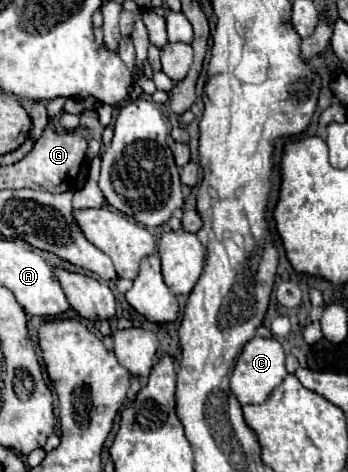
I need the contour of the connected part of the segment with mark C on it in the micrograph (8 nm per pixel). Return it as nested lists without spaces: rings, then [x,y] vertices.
[[[255,336],[245,344],[243,352],[239,354],[239,360],[235,362],[235,370],[231,374],[231,392],[235,394],[241,406],[263,404],[271,396],[271,392],[285,380],[285,376],[285,352],[281,344],[275,338]]]

